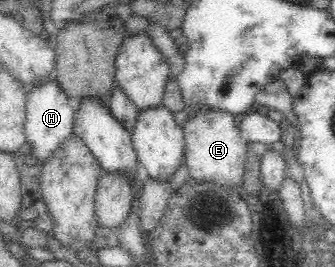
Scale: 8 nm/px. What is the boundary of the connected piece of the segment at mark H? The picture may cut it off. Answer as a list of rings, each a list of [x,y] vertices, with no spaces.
[[[54,78],[31,88],[26,92],[26,120],[24,133],[29,143],[33,158],[43,165],[60,147],[61,143],[74,135],[74,118],[76,108],[67,94],[59,88]]]

